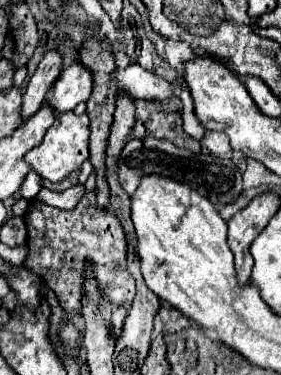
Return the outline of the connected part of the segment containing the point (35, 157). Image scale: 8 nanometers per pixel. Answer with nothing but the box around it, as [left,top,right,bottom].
[25,111,89,181]

